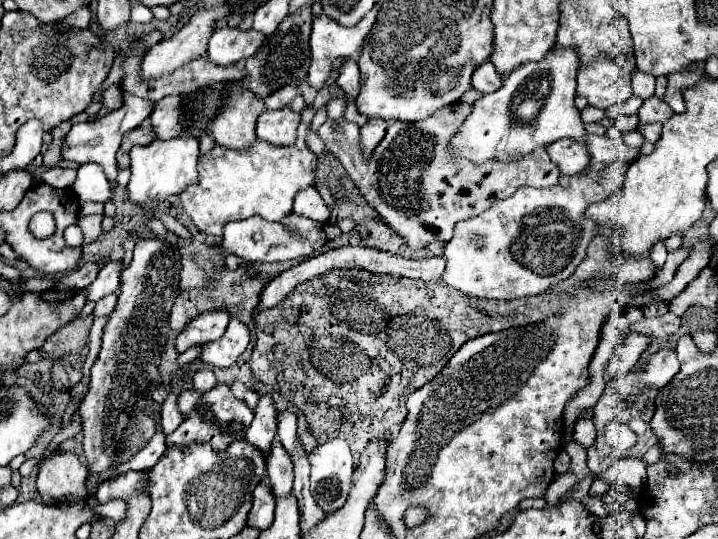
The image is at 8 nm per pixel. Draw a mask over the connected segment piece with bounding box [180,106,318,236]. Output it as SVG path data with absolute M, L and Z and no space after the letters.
M316 106L304 110L298 138L290 146L274 146L270 142L256 140L246 150L232 150L214 144L214 148L198 160L198 184L180 192L180 202L184 200L184 210L198 230L220 236L224 224L228 222L250 216L262 216L270 222L280 222L288 212L292 212L294 194L300 188L312 186L316 180L316 156L304 142L308 122L316 110Z

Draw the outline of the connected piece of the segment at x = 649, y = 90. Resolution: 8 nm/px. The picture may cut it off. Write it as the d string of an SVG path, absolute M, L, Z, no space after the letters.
M634 72L632 90L634 90L634 94L638 94L642 98L650 98L650 96L654 96L654 82L656 82L656 78L652 78L650 74Z

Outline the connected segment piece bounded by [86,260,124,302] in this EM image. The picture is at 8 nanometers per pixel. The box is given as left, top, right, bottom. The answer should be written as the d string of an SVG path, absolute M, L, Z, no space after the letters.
M108 260L104 264L104 268L100 270L98 278L86 288L88 290L88 300L94 300L98 302L102 296L106 294L112 294L114 290L120 288L120 276L122 276L122 270L124 270L124 264L122 262L112 262Z

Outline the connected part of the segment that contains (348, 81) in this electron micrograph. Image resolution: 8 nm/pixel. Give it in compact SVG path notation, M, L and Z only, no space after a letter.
M346 58L342 68L340 68L340 76L336 80L344 92L348 94L348 98L356 98L360 92L360 68L356 64L354 58Z

